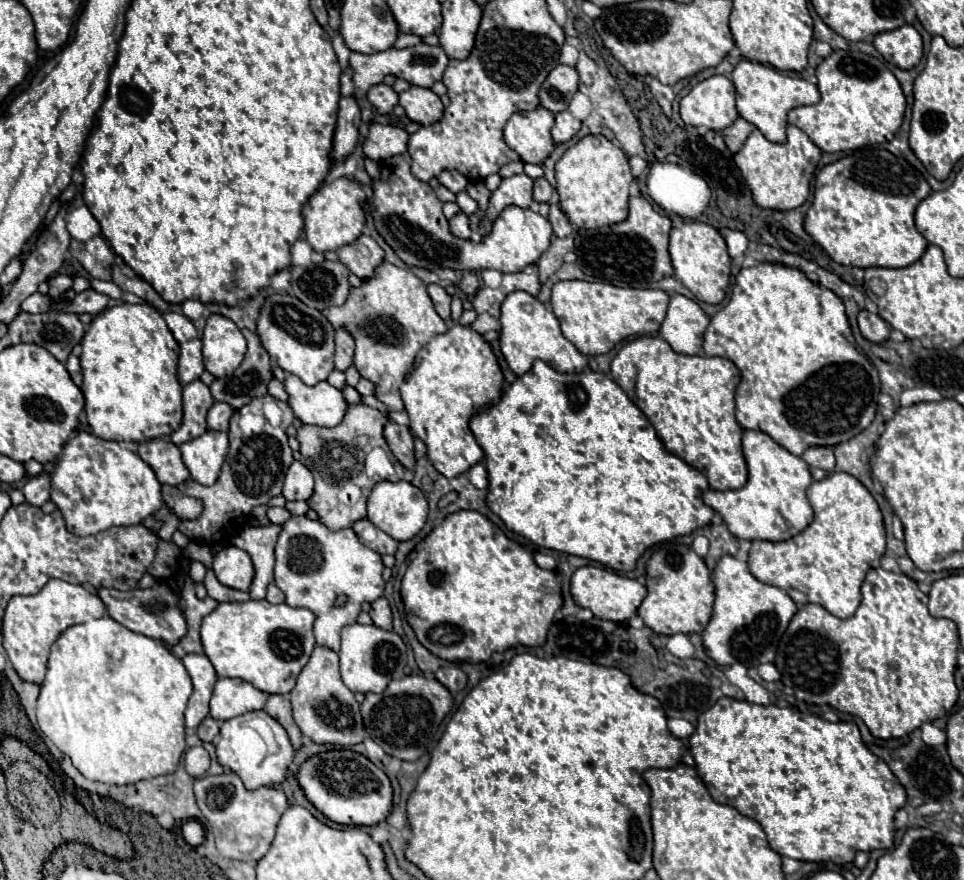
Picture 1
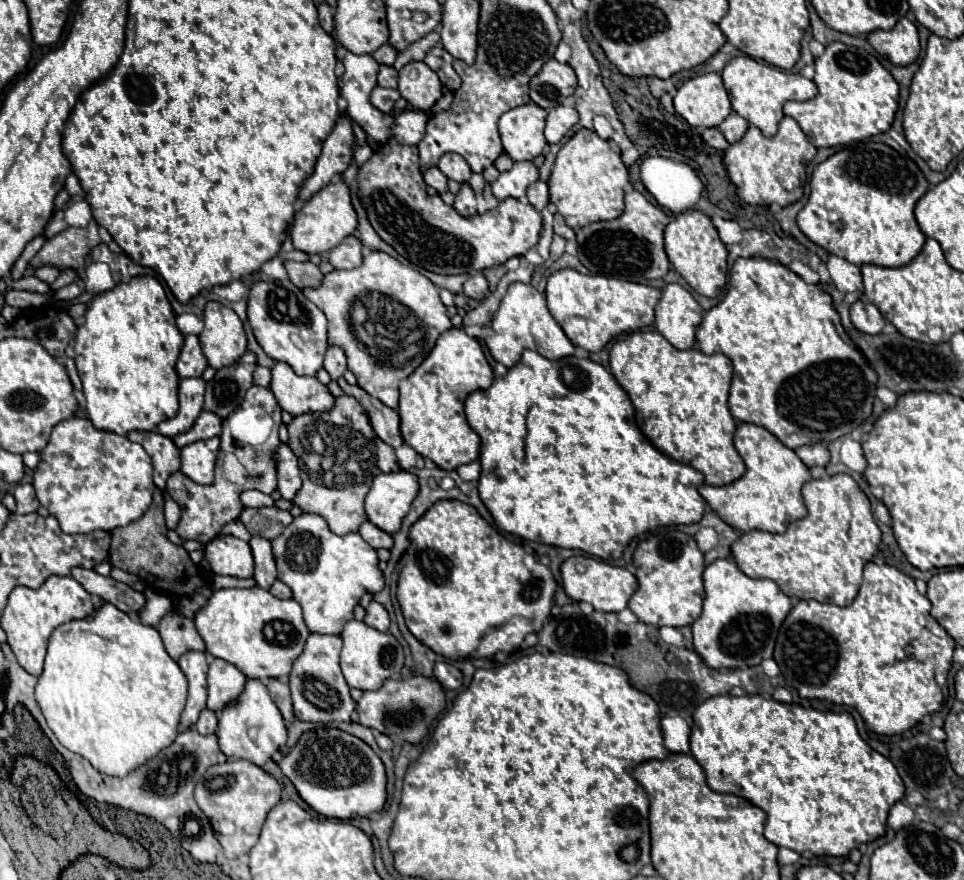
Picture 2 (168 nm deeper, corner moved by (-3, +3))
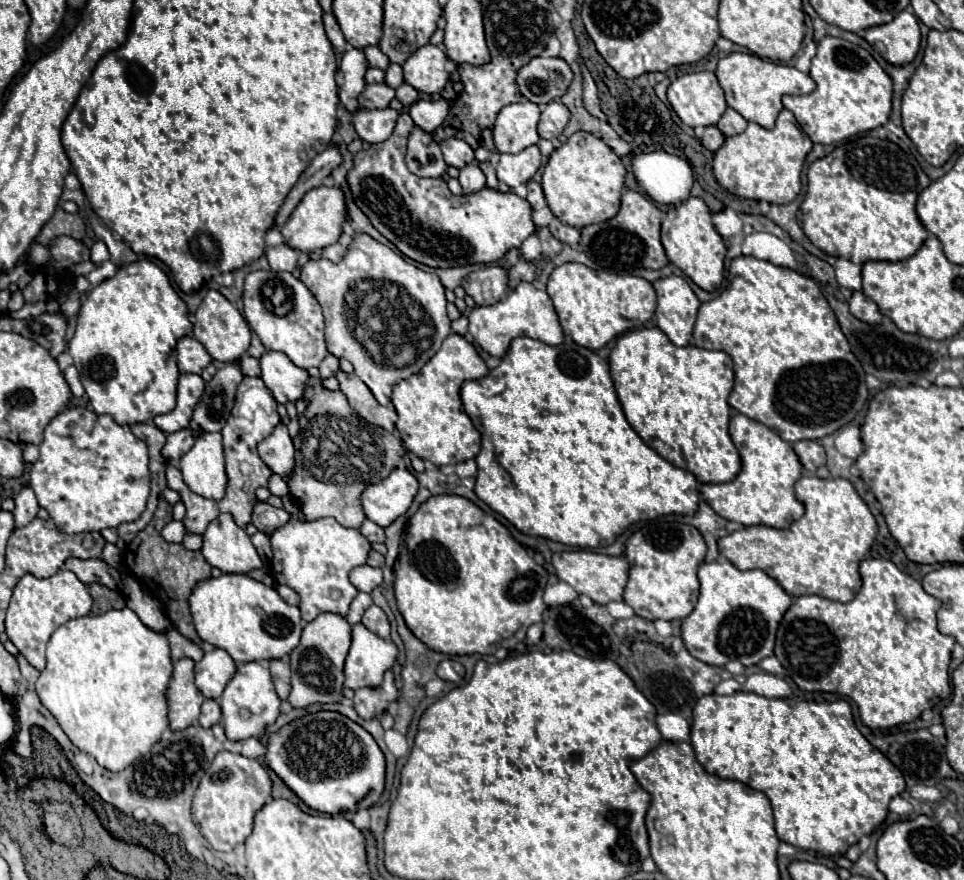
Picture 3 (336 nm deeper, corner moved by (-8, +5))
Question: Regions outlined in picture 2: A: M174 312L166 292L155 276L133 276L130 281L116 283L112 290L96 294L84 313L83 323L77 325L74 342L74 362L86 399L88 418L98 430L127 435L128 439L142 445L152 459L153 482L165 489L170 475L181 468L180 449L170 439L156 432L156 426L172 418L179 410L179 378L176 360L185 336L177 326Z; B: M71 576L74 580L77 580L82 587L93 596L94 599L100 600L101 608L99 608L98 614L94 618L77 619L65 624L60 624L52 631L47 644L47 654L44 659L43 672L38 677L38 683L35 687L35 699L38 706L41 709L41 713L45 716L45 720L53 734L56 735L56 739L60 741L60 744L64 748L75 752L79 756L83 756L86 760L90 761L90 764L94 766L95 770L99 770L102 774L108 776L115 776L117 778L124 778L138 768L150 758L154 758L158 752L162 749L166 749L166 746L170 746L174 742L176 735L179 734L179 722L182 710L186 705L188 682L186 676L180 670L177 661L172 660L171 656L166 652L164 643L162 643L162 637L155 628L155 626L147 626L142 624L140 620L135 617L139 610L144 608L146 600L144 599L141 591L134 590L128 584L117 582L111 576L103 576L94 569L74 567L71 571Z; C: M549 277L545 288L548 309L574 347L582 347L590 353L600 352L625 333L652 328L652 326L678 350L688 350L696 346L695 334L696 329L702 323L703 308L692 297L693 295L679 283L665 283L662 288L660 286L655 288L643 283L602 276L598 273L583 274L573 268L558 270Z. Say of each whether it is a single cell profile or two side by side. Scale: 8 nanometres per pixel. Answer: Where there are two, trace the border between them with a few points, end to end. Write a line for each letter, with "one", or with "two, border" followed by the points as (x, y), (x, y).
A: two, border (155, 431), (134, 429), (127, 435)
B: two, border (102, 602), (112, 603), (134, 616)
C: two, border (661, 288), (661, 296), (654, 308), (653, 326)

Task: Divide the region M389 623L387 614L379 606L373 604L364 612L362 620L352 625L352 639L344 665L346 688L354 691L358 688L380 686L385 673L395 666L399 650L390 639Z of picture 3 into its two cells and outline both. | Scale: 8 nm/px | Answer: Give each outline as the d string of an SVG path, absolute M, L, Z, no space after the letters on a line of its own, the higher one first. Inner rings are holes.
M375 604L369 606L360 622L384 640L390 639L390 621L379 606L375 606Z
M361 622L352 625L352 639L344 665L346 688L376 687L397 662L399 650L391 639L384 640Z

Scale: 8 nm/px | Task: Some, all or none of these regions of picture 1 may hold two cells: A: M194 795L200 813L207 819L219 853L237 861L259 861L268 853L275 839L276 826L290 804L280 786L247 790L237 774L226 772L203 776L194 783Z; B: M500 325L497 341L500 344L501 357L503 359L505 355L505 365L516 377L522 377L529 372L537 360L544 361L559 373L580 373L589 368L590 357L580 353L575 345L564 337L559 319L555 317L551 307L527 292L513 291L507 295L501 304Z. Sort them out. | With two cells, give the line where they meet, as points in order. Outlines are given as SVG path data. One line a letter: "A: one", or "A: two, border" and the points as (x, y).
A: one
B: one

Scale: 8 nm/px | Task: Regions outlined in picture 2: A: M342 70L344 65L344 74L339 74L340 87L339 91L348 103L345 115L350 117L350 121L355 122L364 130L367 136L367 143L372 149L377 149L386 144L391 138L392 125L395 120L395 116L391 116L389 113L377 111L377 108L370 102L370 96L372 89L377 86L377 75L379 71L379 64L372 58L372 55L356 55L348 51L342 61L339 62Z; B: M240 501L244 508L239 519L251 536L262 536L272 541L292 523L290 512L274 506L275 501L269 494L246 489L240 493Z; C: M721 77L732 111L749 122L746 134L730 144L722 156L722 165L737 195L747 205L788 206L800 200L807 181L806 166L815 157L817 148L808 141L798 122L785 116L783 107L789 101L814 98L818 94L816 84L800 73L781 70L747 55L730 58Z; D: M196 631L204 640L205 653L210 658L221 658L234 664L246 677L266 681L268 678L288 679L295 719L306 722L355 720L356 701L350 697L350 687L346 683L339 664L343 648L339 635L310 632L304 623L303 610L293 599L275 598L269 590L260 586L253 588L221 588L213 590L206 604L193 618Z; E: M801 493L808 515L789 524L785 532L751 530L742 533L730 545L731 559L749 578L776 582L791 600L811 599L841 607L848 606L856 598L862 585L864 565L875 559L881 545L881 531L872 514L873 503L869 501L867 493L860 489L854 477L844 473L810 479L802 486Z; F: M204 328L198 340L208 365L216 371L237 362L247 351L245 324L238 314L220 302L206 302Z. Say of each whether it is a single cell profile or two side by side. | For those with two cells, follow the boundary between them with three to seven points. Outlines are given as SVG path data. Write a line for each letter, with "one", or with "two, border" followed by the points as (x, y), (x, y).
A: one
B: two, border (272, 505), (258, 506), (244, 507)
C: two, border (784, 115), (779, 120), (776, 131), (769, 136), (766, 136), (755, 125), (749, 125)
D: two, border (310, 632), (305, 639), (300, 653), (291, 664), (288, 678)
E: one
F: one

